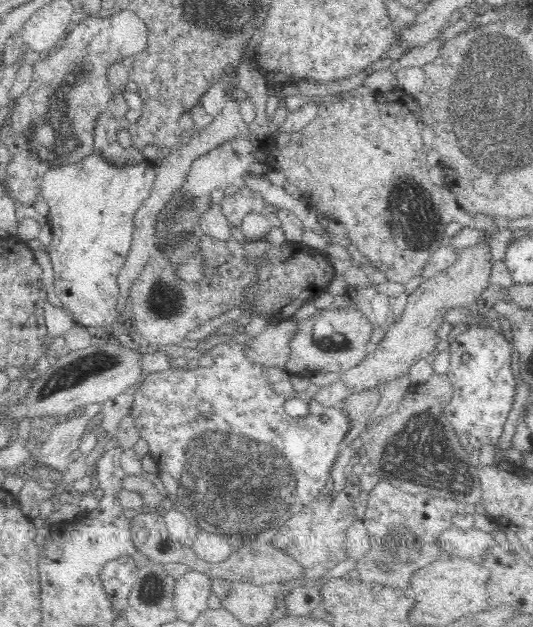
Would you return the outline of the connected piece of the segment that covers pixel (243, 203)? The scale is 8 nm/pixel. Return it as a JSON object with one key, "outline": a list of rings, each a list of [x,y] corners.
{"outline":[[[236,178],[228,188],[214,189],[214,194],[222,198],[220,207],[226,219],[233,226],[241,226],[243,217],[252,211],[258,212],[263,216],[268,213],[275,213],[275,206],[267,202],[259,193],[252,191],[242,178]]]}

